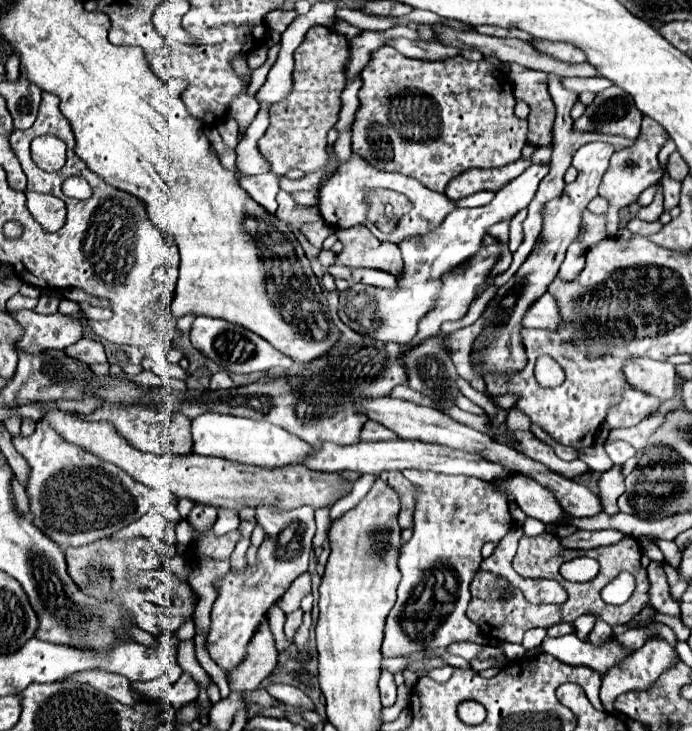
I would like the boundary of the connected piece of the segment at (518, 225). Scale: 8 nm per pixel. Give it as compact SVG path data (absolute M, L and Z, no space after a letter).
M523 210L523 212L519 212L513 220L510 221L509 228L509 249L511 252L515 252L523 239L523 220L525 220L525 216L527 216L527 212Z

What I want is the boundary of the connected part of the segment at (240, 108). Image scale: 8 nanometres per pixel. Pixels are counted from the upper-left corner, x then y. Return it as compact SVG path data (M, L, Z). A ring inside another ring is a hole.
M245 88L229 106L229 114L239 122L239 126L249 126L249 122L255 118L259 110L259 104L253 96L249 96L249 90Z

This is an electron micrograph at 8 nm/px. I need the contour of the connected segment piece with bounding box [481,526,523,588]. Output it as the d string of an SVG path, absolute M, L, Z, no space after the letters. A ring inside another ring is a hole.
M513 526L513 528L505 534L505 538L499 542L497 550L493 552L493 556L489 556L489 558L485 558L485 560L481 562L481 570L489 570L489 572L495 572L495 574L499 574L499 576L507 576L509 582L511 582L511 586L519 588L523 578L517 576L517 572L515 572L513 566L511 566L511 560L513 560L515 552L517 552L517 542L519 542L521 536L523 536L521 526Z

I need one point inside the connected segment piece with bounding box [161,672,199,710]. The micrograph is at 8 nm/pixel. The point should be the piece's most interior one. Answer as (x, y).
(185, 690)

